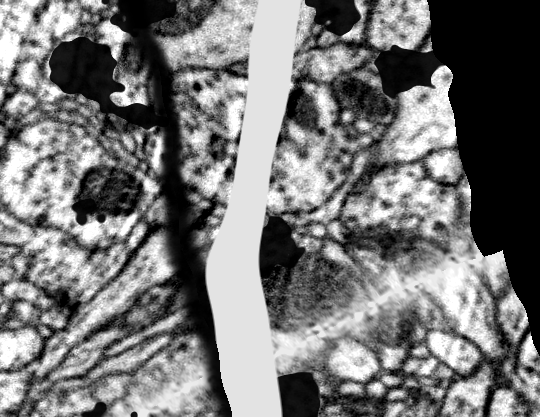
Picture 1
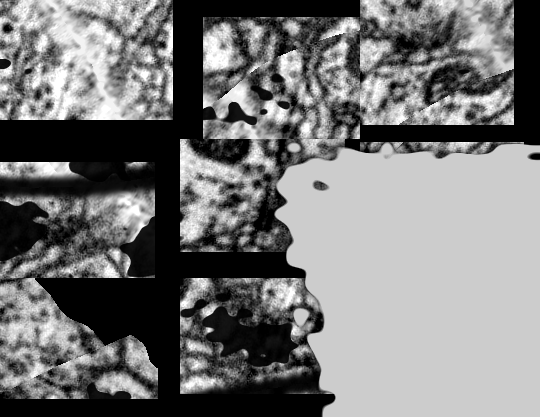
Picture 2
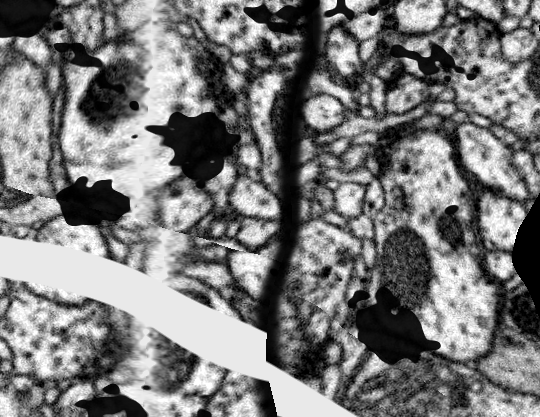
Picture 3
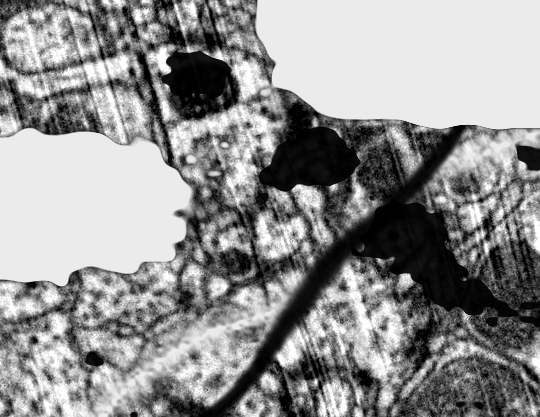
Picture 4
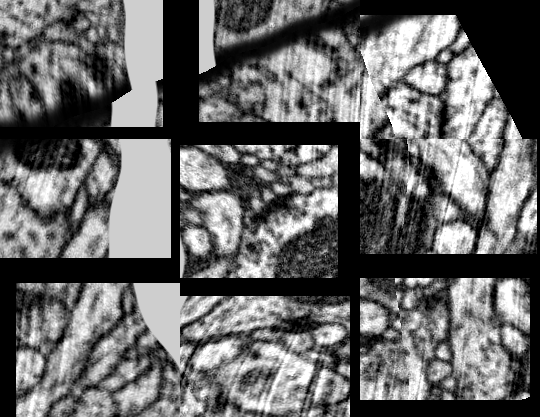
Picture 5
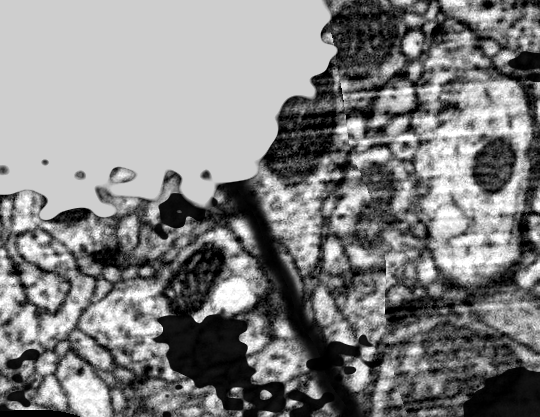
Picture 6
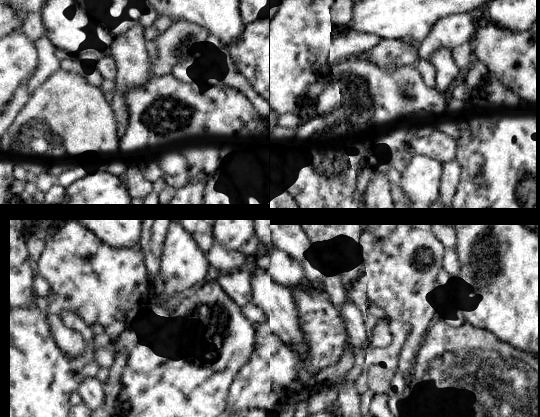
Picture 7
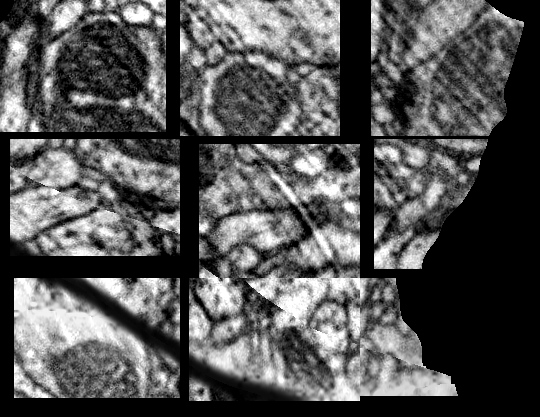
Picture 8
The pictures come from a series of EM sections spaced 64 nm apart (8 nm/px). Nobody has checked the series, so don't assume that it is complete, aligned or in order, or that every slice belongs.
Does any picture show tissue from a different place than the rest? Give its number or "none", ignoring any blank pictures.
none

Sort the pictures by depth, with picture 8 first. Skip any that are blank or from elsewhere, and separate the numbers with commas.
8, 6, 5, 1, 7, 3, 2, 4

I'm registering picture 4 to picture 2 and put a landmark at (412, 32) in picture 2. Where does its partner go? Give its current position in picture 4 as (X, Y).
(154, 310)

